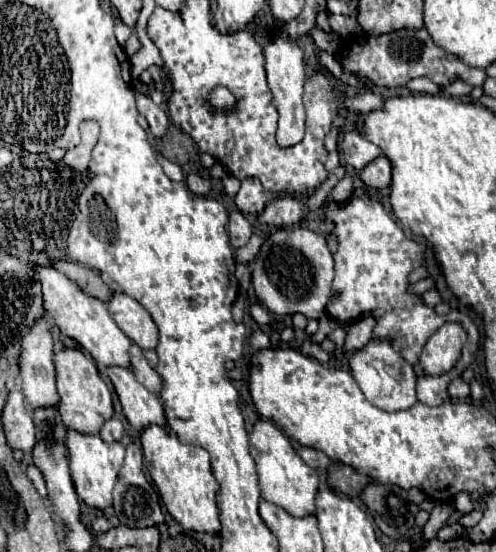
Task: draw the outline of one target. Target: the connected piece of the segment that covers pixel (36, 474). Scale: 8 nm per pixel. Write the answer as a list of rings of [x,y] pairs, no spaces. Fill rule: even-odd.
[[[29,464],[27,466],[27,476],[29,476],[29,480],[33,482],[33,486],[37,488],[37,492],[43,496],[43,498],[47,498],[47,488],[45,488],[45,480],[43,480],[43,474],[41,474],[41,470],[37,468],[37,466],[33,466],[33,464]]]

